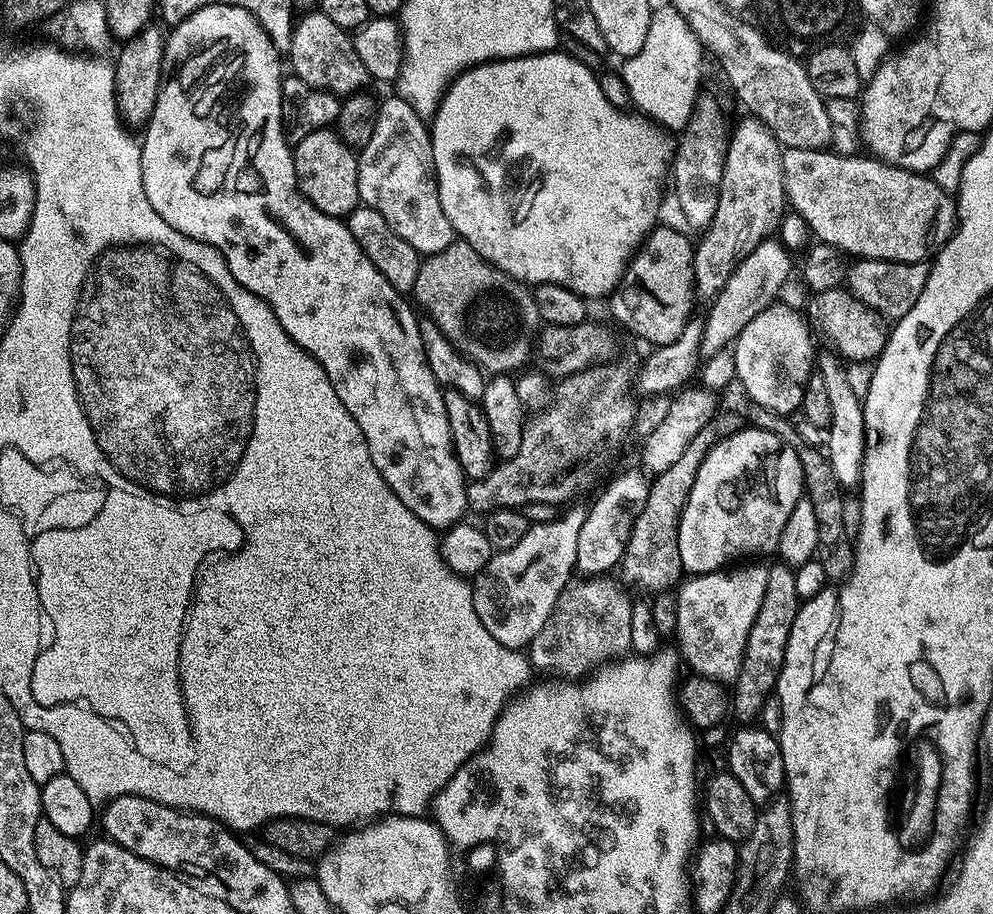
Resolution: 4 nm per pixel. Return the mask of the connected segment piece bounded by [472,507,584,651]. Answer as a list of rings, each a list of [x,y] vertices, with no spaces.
[[[567,508],[550,522],[531,525],[518,546],[496,552],[482,575],[472,584],[474,610],[482,626],[508,649],[519,651],[532,643],[553,612],[561,590],[573,577],[577,562],[578,530],[582,530],[584,512]]]

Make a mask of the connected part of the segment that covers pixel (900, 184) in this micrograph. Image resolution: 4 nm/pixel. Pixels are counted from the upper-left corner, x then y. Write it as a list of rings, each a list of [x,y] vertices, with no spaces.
[[[784,148],[782,178],[791,211],[808,223],[809,233],[819,243],[828,244],[840,254],[849,252],[852,258],[909,264],[935,257],[956,231],[956,201],[953,193],[942,190],[931,175],[911,172],[909,168],[900,168],[872,154],[860,155],[818,148]]]

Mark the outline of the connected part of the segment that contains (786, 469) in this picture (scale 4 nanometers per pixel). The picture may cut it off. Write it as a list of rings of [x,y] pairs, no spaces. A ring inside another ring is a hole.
[[[751,426],[742,428],[741,432],[733,430],[716,441],[698,466],[694,486],[690,486],[690,498],[678,525],[678,554],[685,573],[718,572],[727,569],[733,562],[764,558],[760,556],[767,552],[775,553],[780,547],[786,518],[790,518],[794,506],[805,493],[802,462],[795,449],[766,430]]]

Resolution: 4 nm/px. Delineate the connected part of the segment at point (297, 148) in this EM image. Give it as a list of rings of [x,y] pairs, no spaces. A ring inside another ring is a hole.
[[[331,127],[306,134],[306,138],[292,148],[292,161],[297,188],[322,214],[347,218],[355,208],[361,207],[357,153]]]

